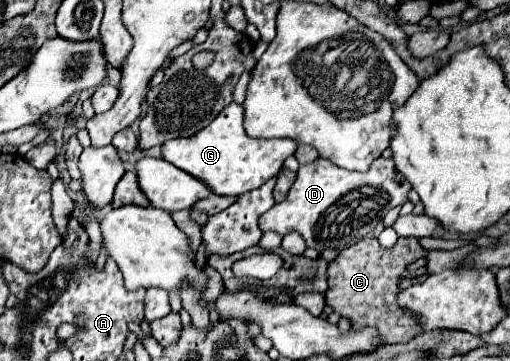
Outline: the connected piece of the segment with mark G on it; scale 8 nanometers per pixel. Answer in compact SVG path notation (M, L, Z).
M229 104L221 114L205 126L201 132L181 138L167 140L163 146L163 158L173 166L189 172L191 176L205 182L217 196L241 196L265 184L269 178L277 176L285 158L295 154L297 142L293 140L255 140L245 134L243 128L243 106Z

